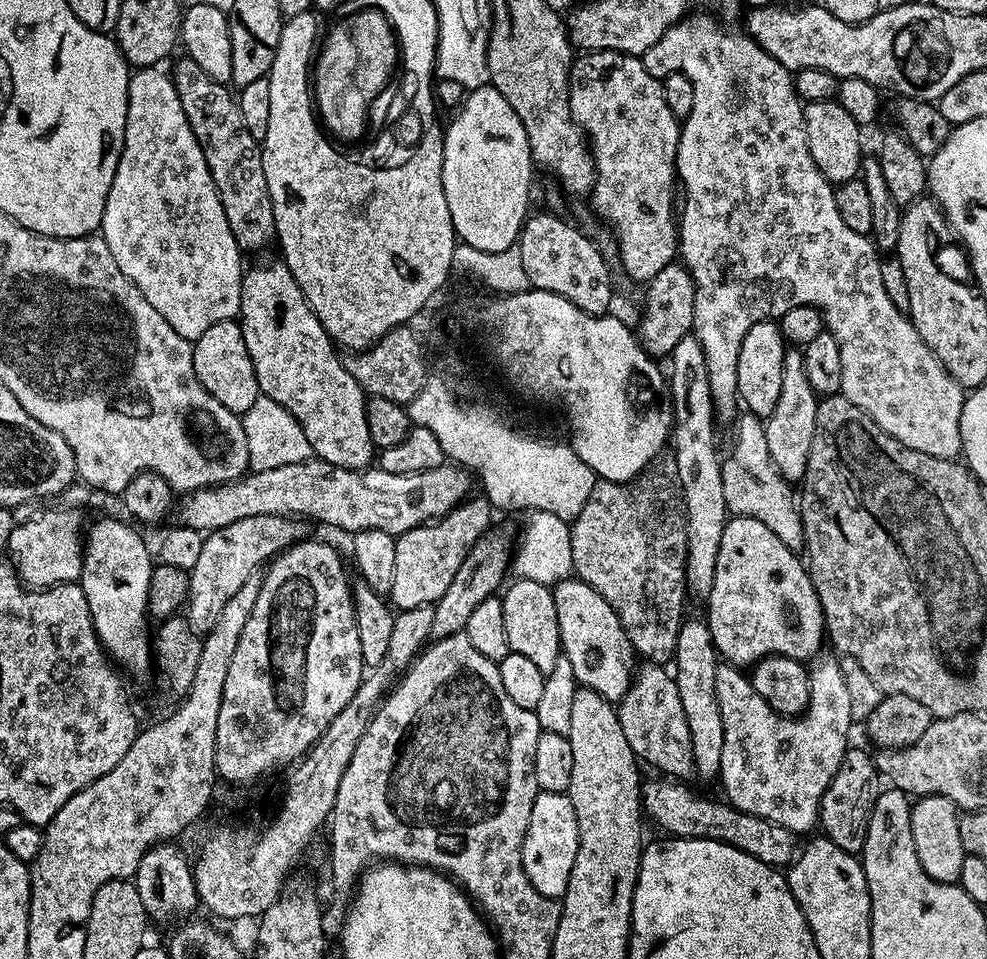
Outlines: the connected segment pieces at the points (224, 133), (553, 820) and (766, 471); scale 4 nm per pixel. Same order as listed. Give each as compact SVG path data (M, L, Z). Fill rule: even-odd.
M187 54L181 55L181 60L170 68L170 75L178 90L178 102L182 102L186 113L186 122L190 122L198 146L202 146L202 154L206 154L206 166L210 166L222 210L226 210L226 222L230 222L241 253L262 251L276 240L276 223L270 190L266 186L266 170L262 170L262 148L254 134L246 130L239 99L228 93L228 84L214 82Z
M537 791L534 810L530 810L530 826L526 826L526 838L522 842L522 866L538 894L563 897L570 882L570 870L574 870L574 858L578 858L579 845L578 814L574 814L568 795Z
M744 414L735 421L734 427L736 427L736 437L732 440L732 456L725 455L720 465L722 494L726 494L729 513L732 516L745 516L762 522L762 526L773 532L790 551L799 553L804 548L804 523L800 517L798 496L795 491L792 493L793 485L784 479L778 466L774 466L774 458L770 458L770 450L766 447L764 420L758 416Z

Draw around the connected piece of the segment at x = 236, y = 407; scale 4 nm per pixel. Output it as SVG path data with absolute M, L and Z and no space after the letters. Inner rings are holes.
M236 320L214 322L214 326L192 344L192 357L198 382L202 382L202 386L206 386L206 390L226 406L226 410L243 414L262 395L250 350L246 350L246 338Z

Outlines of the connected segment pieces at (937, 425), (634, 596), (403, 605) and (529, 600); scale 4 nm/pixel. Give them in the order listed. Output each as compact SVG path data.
M689 14L683 20L679 20L650 50L644 55L648 57L646 70L657 78L669 76L672 72L681 72L694 82L694 110L690 110L687 120L683 121L680 130L680 141L676 151L676 174L679 183L684 184L684 209L678 212L678 256L688 273L692 275L692 281L696 283L694 294L694 322L692 332L702 342L702 350L706 354L706 374L710 376L710 394L712 405L716 409L716 415L721 421L735 421L738 416L738 354L742 350L742 338L754 326L763 320L779 321L786 310L794 310L794 306L810 306L813 304L824 315L825 329L834 334L838 342L838 350L842 354L842 386L840 392L854 406L858 406L870 419L890 438L902 442L910 450L922 450L922 454L930 454L939 460L956 460L961 455L962 434L960 433L960 419L962 418L962 406L966 395L965 389L959 382L942 366L942 362L922 342L918 330L908 319L905 312L898 310L894 302L886 294L882 287L882 270L880 269L881 253L868 236L856 233L842 222L842 214L838 214L838 202L834 186L818 170L814 158L810 158L810 146L806 142L806 122L804 121L804 104L796 94L793 73L782 62L778 62L758 42L743 31L735 32L732 28L720 28L720 24L712 16L695 16Z
M670 458L661 459L645 468L632 483L619 484L597 479L594 490L590 490L590 498L586 498L586 506L582 506L582 514L571 521L570 527L573 573L598 590L606 602L610 602L637 657L644 656L640 658L661 666L667 665L676 655L680 626L686 619L686 506L676 463Z
M477 494L464 501L454 510L450 510L441 516L440 519L427 524L420 524L416 528L406 530L396 537L394 546L394 586L390 593L390 600L399 611L414 610L414 606L435 605L446 594L450 587L450 582L454 582L454 574L458 574L458 569L462 567L462 562L466 562L466 556L474 545L484 537L489 531L494 515L494 509L483 495Z
M519 578L513 579L513 581L513 584L509 583L502 592L502 615L506 621L508 650L522 654L522 658L530 658L530 662L534 662L534 666L538 666L538 670L542 670L546 674L550 670L554 670L554 662L558 662L558 658L562 655L560 635L558 634L558 610L554 610L552 588L542 582L530 582Z

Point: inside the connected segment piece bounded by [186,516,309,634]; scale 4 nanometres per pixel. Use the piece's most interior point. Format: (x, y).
(230, 554)

